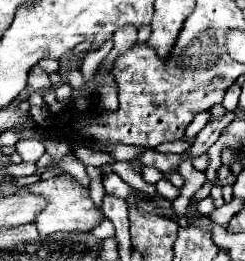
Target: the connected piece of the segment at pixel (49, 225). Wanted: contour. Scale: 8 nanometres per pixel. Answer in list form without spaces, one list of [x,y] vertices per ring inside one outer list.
[[[63,173],[63,175],[49,177],[45,181],[39,181],[39,183],[31,185],[29,191],[37,193],[37,195],[43,195],[49,201],[47,207],[35,219],[35,225],[37,225],[37,229],[43,237],[47,237],[51,233],[57,233],[57,231],[65,231],[65,233],[69,233],[69,231],[91,231],[103,219],[103,213],[95,207],[93,199],[89,195],[89,189],[81,187],[71,175]]]

